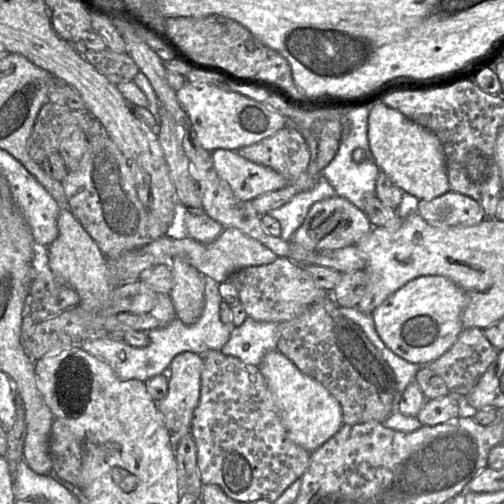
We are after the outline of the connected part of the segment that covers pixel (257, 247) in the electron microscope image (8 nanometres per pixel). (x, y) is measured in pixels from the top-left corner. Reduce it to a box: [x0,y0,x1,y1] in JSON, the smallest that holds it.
[141,228,279,283]

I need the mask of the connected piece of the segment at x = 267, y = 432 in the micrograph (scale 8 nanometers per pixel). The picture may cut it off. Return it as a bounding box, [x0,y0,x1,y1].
[191,350,311,502]

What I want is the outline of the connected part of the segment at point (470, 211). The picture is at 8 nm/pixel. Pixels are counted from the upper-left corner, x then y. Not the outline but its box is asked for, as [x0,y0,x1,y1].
[417,190,485,226]

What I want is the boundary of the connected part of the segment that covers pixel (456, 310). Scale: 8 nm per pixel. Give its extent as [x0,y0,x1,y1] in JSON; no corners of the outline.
[372,276,466,365]

